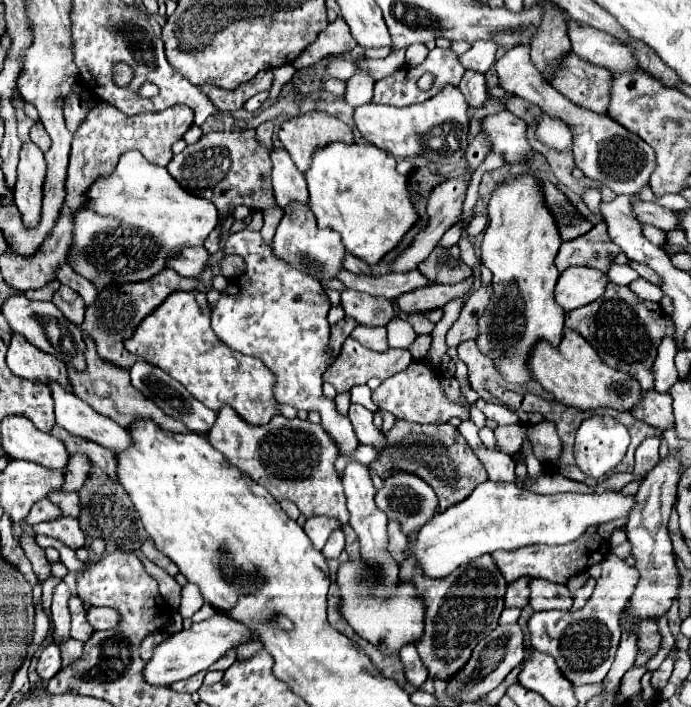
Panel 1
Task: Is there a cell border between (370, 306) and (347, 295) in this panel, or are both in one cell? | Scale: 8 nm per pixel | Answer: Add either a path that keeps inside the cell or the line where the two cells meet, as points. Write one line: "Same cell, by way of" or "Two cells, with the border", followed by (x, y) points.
Same cell, by way of (359, 302)

